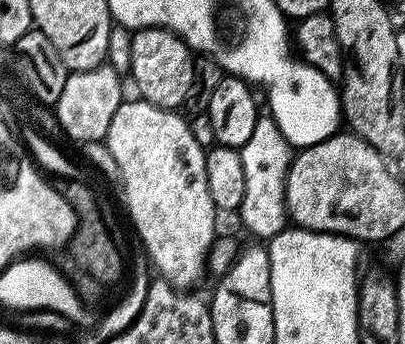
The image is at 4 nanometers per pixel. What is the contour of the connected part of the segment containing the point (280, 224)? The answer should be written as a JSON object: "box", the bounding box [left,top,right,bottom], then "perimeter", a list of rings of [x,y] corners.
{"box":[239,115,295,239],"perimeter":[[[268,115],[258,116],[255,131],[251,131],[251,139],[247,139],[247,143],[240,150],[243,175],[247,175],[247,191],[243,195],[239,210],[241,221],[259,236],[256,238],[268,239],[279,235],[287,227],[285,180],[289,174],[289,162],[295,156],[294,150],[273,122],[273,118]]]}

